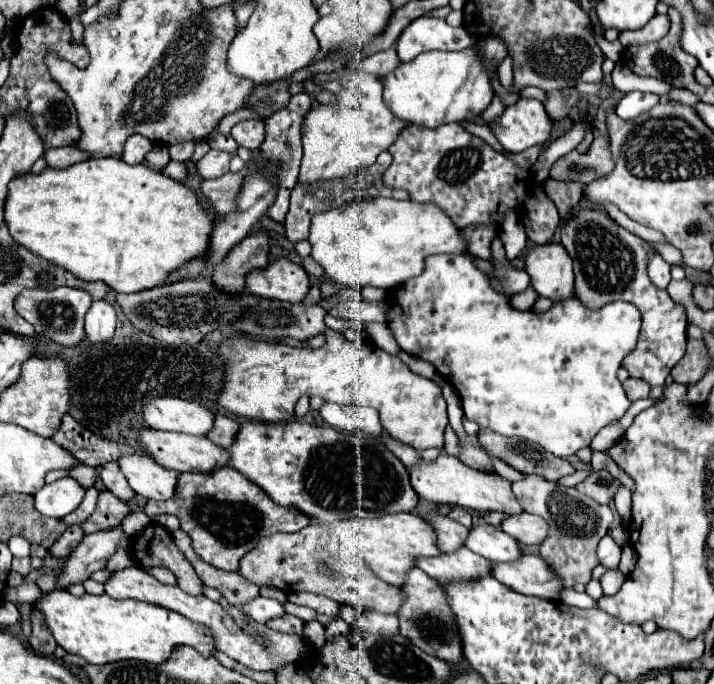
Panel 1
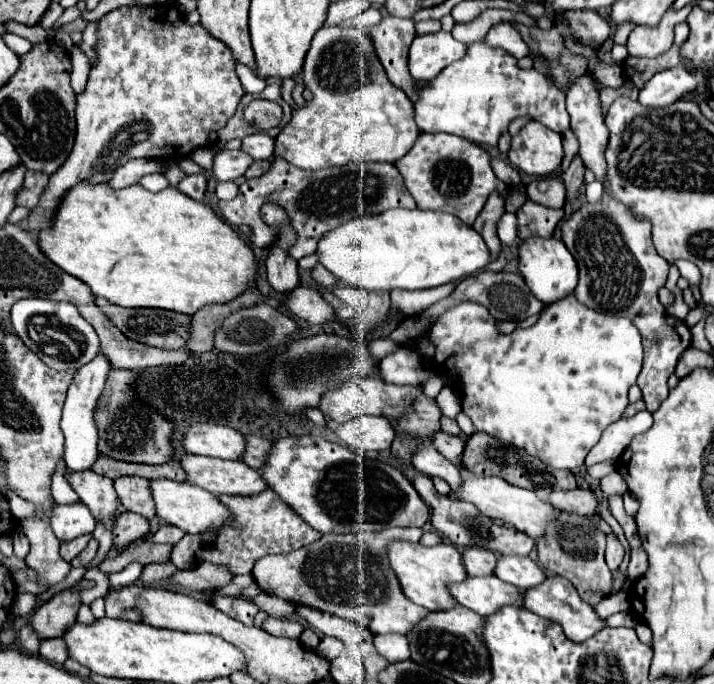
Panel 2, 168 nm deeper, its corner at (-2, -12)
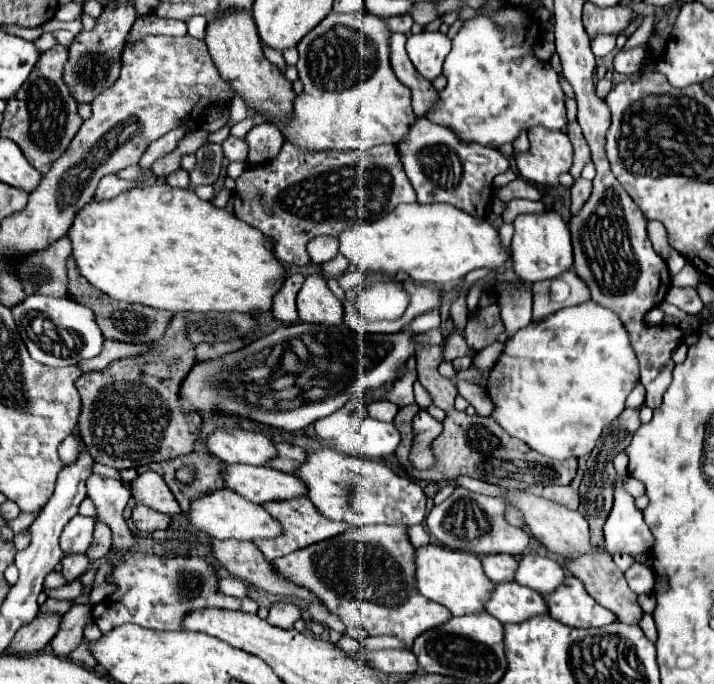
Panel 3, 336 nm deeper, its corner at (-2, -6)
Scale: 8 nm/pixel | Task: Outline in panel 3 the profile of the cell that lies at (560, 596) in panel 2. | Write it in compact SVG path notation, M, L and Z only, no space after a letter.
M567 576L565 582L553 590L553 594L545 594L543 598L549 608L549 616L573 628L605 626L617 618L607 608L599 606L587 594L585 586L573 576Z

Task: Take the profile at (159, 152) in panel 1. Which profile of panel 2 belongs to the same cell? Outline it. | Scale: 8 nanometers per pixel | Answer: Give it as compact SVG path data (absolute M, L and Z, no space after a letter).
M155 172L155 174L141 176L139 186L143 186L143 188L145 188L145 190L149 190L149 192L161 192L163 188L167 188L167 186L169 186L169 182L167 182L167 178L165 178L163 174Z

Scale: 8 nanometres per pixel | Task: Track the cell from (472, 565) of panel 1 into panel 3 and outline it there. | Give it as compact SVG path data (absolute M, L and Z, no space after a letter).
M517 582L495 584L493 592L485 600L485 608L501 622L523 622L547 612L543 596Z

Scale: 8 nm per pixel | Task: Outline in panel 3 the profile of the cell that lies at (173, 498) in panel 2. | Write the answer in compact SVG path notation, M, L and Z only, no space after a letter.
M217 488L209 494L193 498L191 506L189 506L189 514L183 514L183 518L195 530L201 530L217 540L225 540L225 538L255 540L255 538L275 538L281 534L279 522L275 518L271 518L259 504L249 502L243 496L239 496L227 488Z

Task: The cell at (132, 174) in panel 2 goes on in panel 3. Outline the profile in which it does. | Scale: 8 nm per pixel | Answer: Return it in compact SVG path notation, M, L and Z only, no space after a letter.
M107 174L105 178L101 178L95 196L103 198L103 200L109 200L109 198L115 198L117 194L121 194L121 192L125 192L129 188L131 188L131 182L119 178L117 174Z

